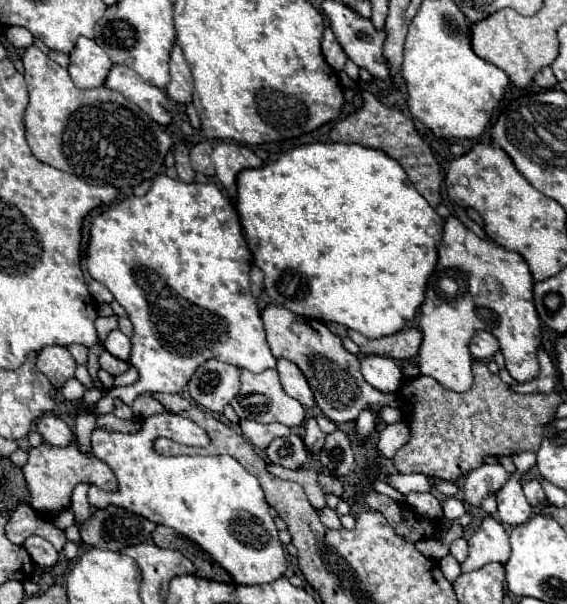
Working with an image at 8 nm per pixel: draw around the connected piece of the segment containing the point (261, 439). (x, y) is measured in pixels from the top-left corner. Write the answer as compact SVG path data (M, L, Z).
M241 421L241 431L243 435L257 447L257 449L267 449L269 443L275 437L285 437L289 435L289 427L281 425L281 423L271 423L271 425L263 425L257 421Z

